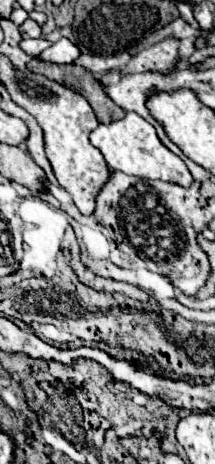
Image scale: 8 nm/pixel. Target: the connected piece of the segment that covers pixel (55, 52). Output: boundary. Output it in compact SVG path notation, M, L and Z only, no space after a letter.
M61 37L57 43L53 43L49 49L45 49L39 57L49 63L57 65L73 65L79 59L80 50L71 39Z

